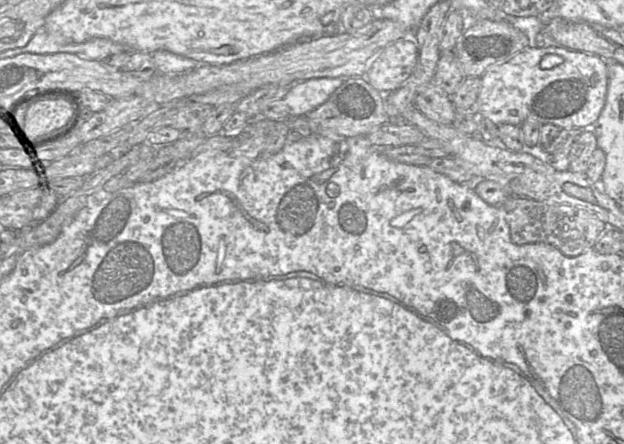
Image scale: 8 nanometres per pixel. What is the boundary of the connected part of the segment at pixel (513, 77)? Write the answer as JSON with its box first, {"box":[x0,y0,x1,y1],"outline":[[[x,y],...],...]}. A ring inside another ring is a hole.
{"box":[478,47,608,129],"outline":[[[527,47],[510,59],[490,67],[480,79],[481,88],[478,96],[478,114],[489,119],[497,126],[505,123],[520,126],[523,122],[538,122],[540,124],[553,124],[561,129],[591,128],[598,120],[605,105],[608,88],[608,62],[599,56],[569,50],[564,47]]]}

